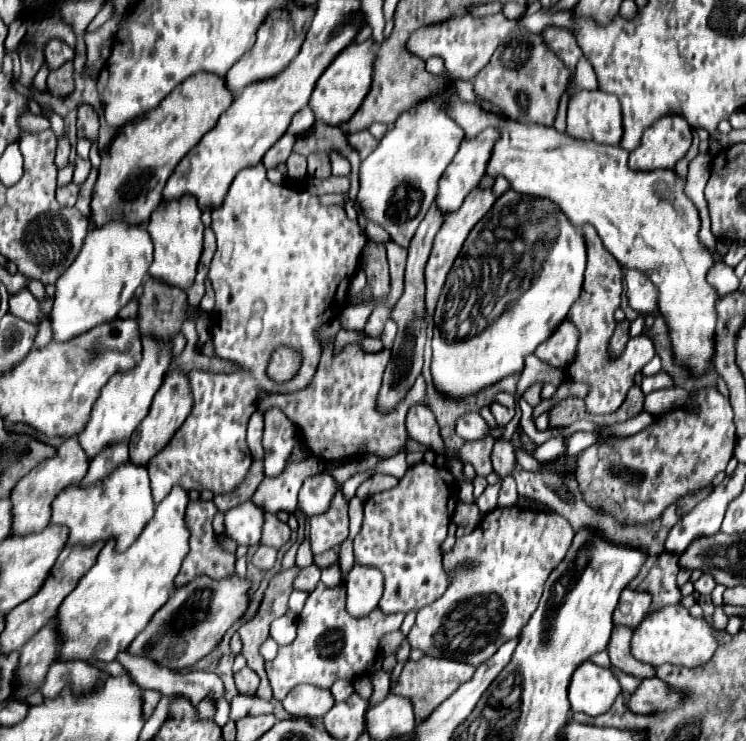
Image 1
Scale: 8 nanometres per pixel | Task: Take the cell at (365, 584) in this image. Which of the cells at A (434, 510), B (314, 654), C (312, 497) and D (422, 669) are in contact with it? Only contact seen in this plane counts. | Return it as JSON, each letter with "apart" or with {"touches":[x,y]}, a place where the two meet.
{"A":{"touches":[380,572]},"B":{"touches":[346,607]},"C":"apart","D":"apart"}

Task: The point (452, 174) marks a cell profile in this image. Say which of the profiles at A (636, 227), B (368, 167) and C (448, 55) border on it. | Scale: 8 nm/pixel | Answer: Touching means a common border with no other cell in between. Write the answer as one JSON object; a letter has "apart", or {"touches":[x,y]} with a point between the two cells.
{"A":{"touches":[492,147]},"B":{"touches":[446,168]},"C":"apart"}

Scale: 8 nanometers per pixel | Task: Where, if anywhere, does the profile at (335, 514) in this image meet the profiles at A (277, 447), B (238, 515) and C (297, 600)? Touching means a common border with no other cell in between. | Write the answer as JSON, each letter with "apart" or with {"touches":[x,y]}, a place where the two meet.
{"A":"apart","B":"apart","C":"apart"}

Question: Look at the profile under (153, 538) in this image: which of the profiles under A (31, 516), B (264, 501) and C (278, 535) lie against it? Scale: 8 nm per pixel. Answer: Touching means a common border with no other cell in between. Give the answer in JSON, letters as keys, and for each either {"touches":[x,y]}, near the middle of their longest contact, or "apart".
{"A":"apart","B":"apart","C":"apart"}

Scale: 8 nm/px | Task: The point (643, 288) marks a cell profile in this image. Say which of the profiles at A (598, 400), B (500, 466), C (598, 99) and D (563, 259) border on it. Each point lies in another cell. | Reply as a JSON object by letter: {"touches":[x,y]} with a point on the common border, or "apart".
{"A":{"touches":[622,281]},"B":"apart","C":"apart","D":"apart"}

